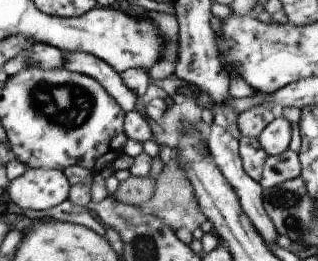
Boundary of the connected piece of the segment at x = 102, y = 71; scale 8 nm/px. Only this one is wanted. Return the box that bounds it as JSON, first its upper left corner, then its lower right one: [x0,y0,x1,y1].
[63,52,136,113]

